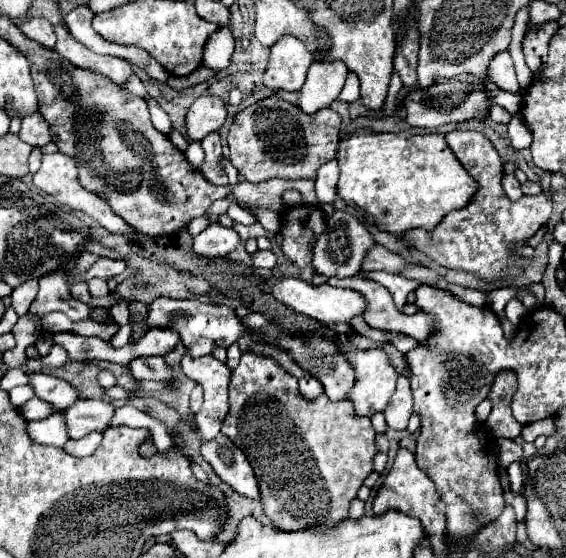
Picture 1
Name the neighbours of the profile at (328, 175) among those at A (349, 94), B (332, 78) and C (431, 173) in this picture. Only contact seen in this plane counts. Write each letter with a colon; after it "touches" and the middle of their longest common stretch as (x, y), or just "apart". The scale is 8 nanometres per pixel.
A: apart
B: apart
C: touches (339, 175)

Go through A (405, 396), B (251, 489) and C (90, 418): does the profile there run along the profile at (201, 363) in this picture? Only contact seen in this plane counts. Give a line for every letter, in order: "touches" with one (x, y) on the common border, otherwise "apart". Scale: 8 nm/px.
A: apart
B: touches (212, 438)
C: apart

